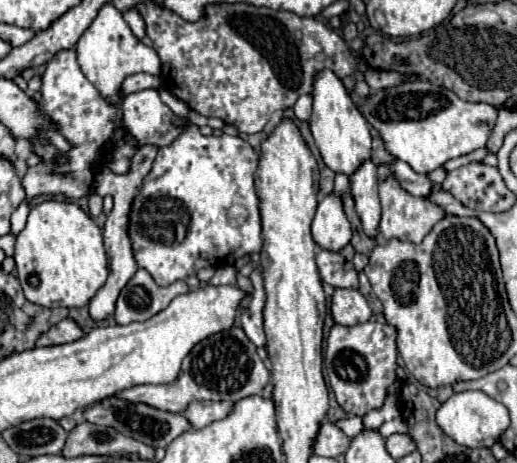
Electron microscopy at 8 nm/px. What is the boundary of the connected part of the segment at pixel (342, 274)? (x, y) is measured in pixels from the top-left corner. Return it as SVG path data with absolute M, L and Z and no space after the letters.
M353 246L339 250L339 254L327 254L327 250L321 250L317 254L317 268L319 268L321 280L325 284L331 284L333 288L357 290L359 280L353 268L353 254L355 254Z

